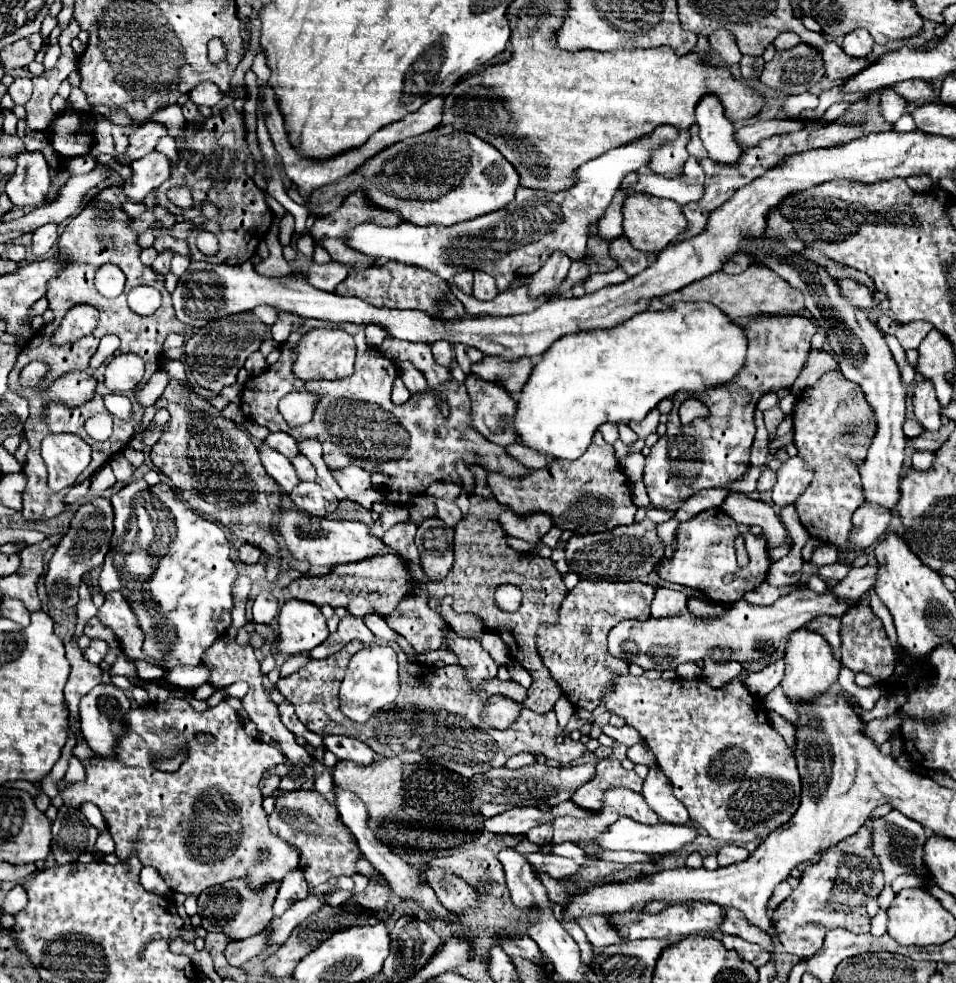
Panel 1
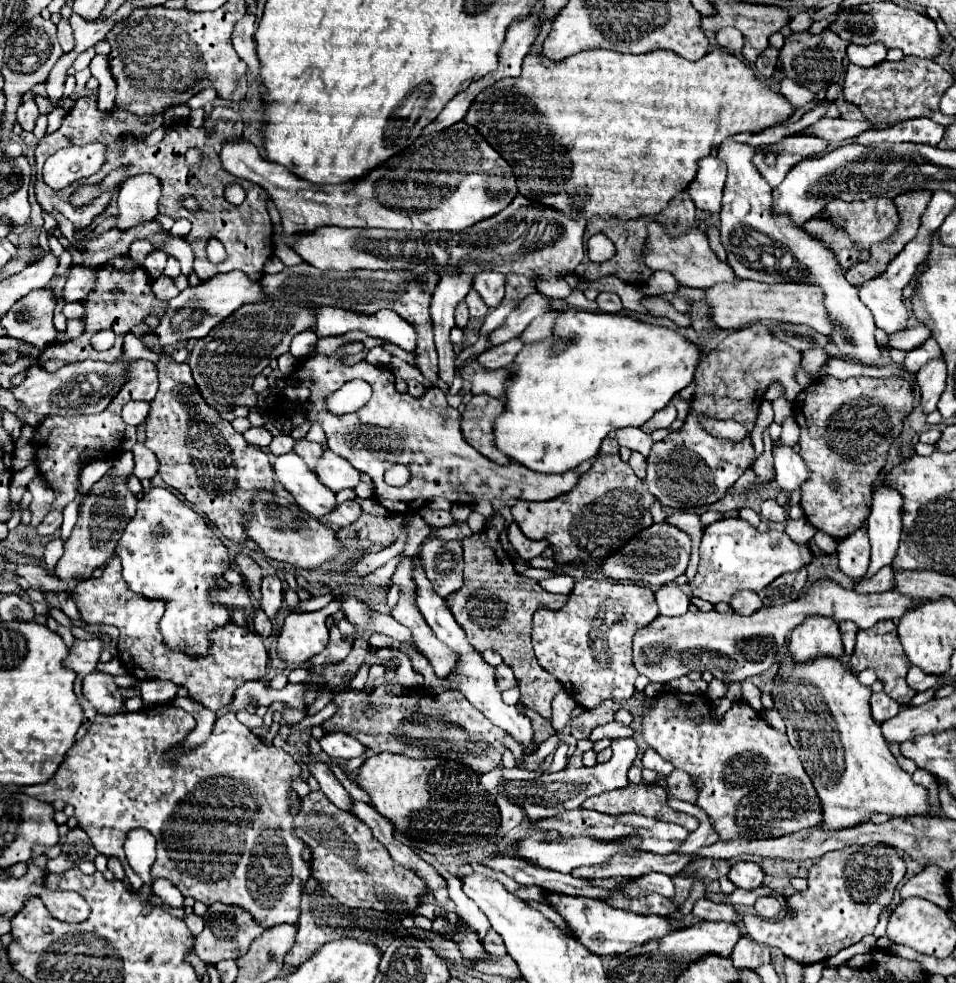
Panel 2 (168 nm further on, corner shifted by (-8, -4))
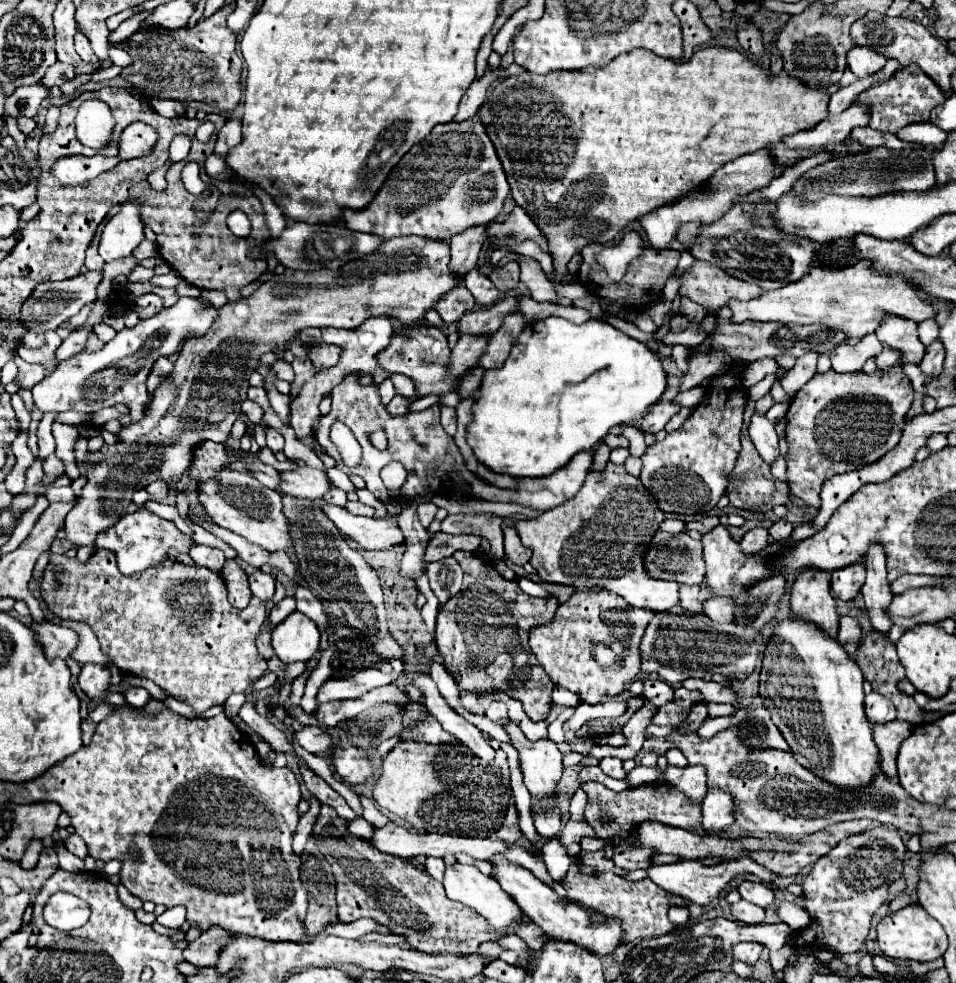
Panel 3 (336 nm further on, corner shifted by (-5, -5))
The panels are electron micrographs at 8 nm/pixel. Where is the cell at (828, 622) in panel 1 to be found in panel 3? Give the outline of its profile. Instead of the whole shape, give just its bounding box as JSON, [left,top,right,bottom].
[838,617,862,655]

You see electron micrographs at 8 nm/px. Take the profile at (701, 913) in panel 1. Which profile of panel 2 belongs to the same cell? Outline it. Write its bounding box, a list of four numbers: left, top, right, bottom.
[547,892,677,956]

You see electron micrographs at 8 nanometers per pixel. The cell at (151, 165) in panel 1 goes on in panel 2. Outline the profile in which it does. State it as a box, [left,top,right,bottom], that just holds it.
[115,174,161,232]

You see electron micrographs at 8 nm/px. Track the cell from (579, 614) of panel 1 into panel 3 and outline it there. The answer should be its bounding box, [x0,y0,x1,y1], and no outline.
[530,591,654,705]

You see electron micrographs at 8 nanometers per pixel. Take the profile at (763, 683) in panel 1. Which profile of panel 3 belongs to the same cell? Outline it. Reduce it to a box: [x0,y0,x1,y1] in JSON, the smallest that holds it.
[678,701,708,733]

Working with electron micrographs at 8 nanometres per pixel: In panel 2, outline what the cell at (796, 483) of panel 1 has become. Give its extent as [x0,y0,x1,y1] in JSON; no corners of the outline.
[773,440,809,492]

